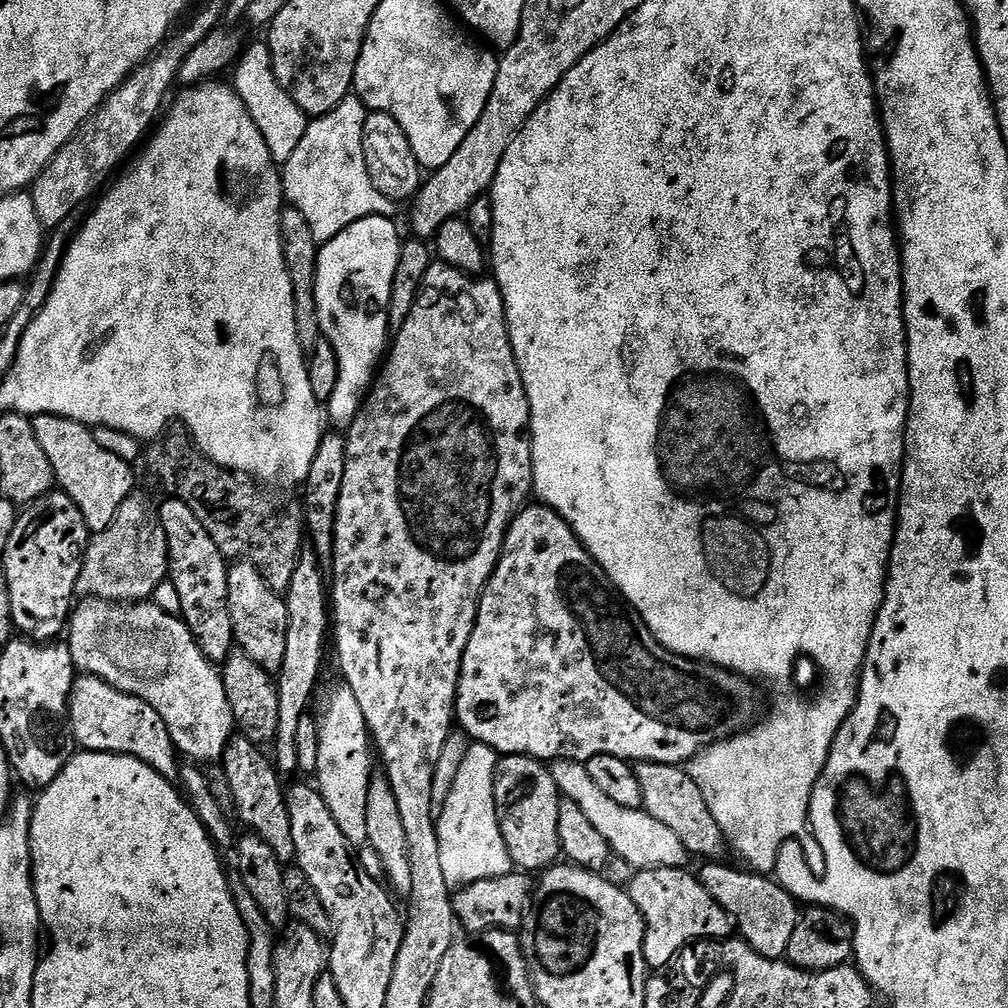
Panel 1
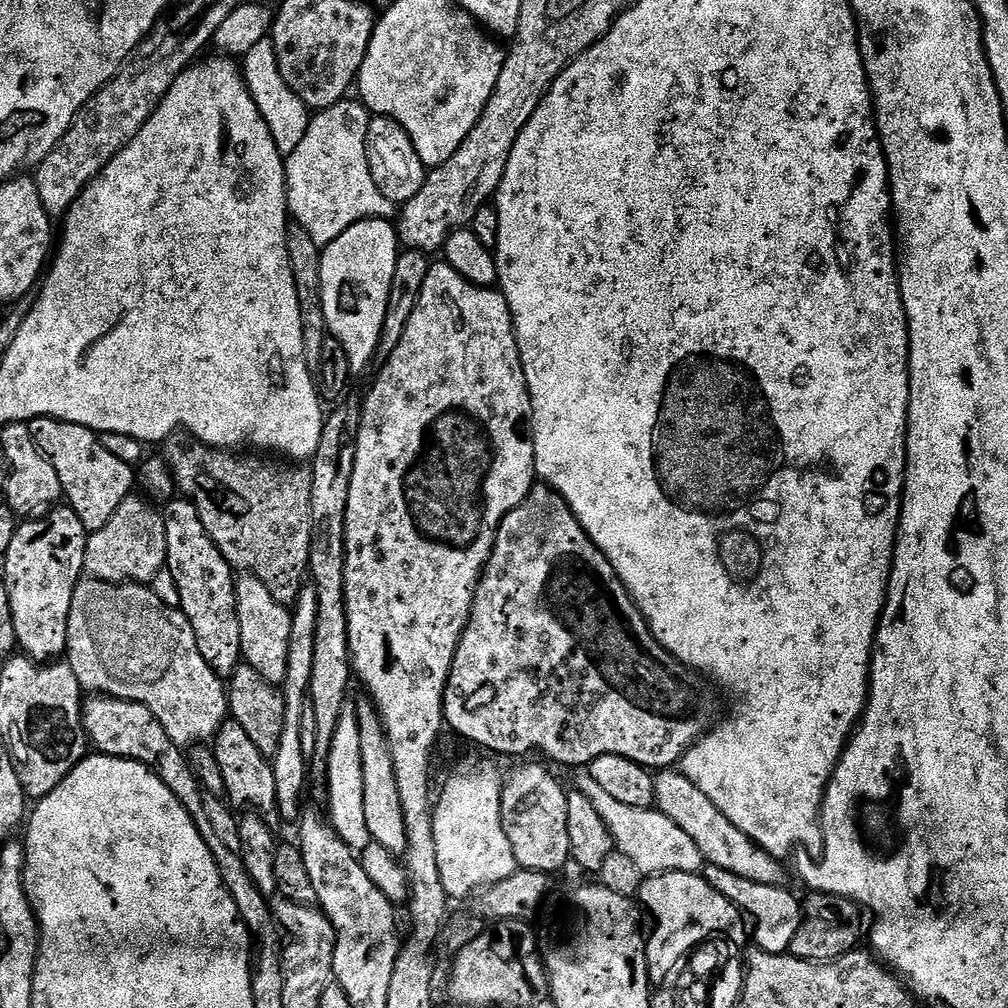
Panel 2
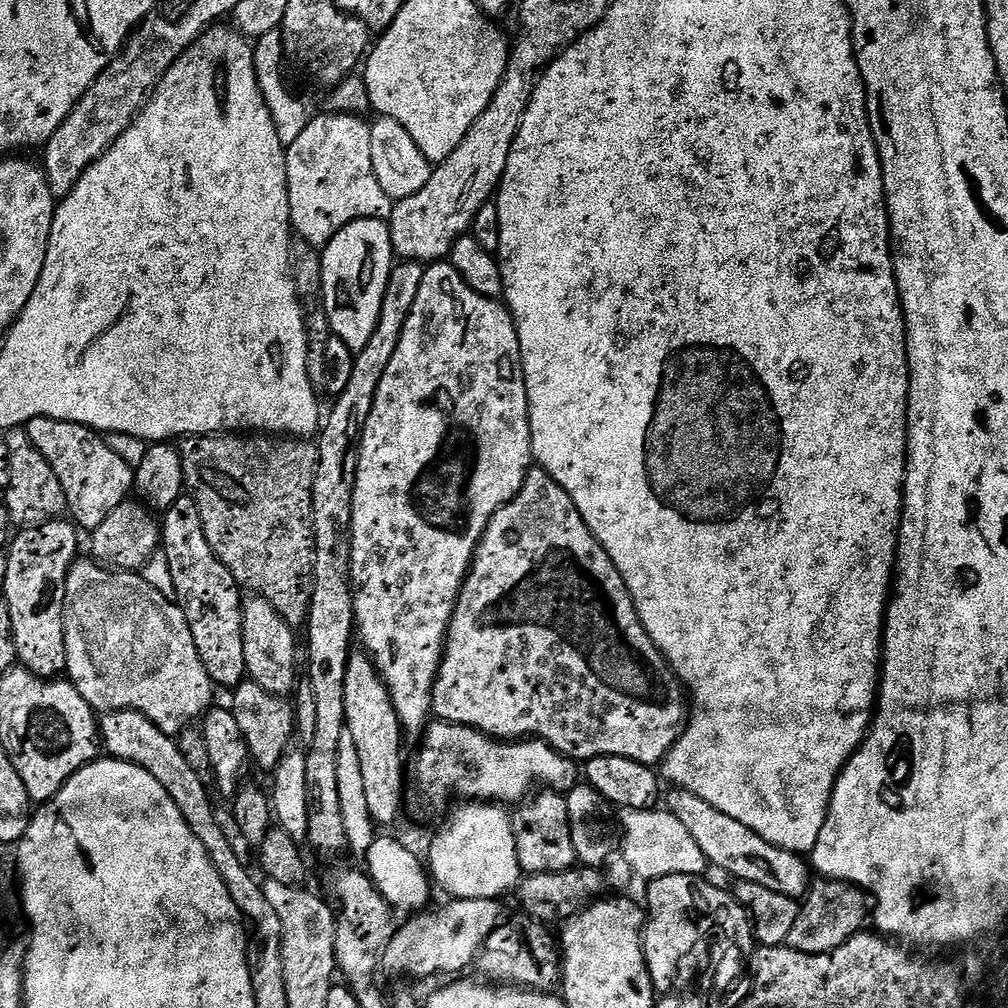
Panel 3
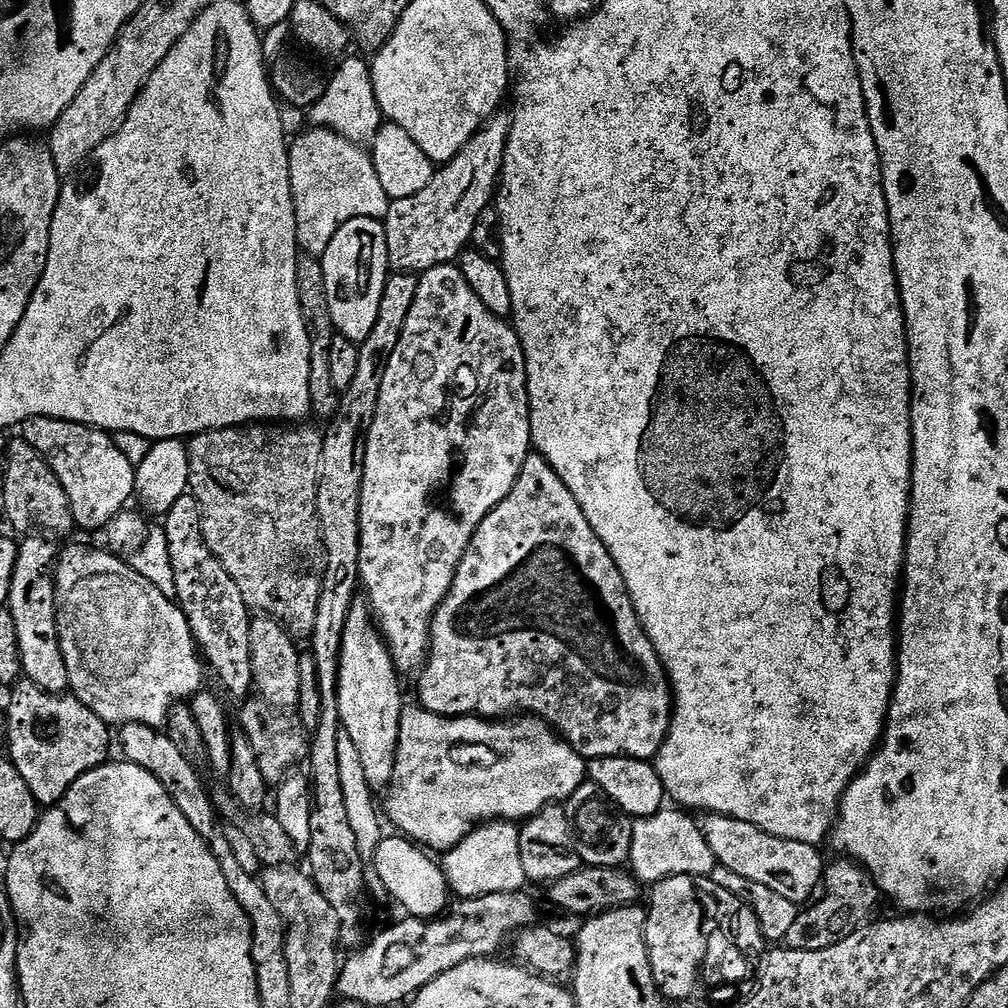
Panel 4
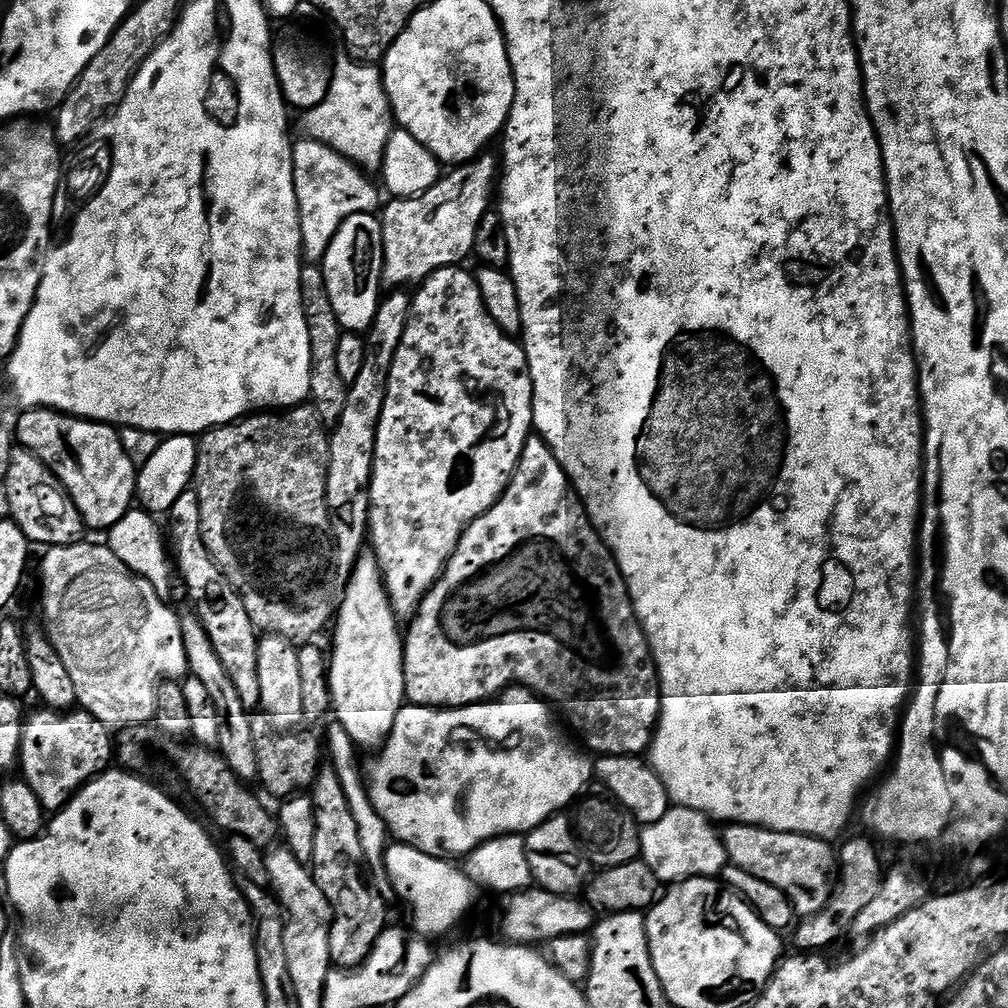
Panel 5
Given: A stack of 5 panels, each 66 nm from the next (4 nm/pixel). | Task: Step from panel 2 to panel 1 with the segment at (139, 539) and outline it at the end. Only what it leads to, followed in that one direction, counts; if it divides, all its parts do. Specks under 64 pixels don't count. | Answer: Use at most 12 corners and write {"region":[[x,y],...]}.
{"region":[[140,490],[89,539],[76,591],[144,602],[167,579],[157,501]]}

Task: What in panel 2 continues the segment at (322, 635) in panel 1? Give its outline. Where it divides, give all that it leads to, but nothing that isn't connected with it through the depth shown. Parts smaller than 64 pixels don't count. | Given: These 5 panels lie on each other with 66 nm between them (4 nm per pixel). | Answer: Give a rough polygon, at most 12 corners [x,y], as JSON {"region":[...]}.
{"region":[[318,598],[291,609],[282,742],[270,757],[281,821],[299,821],[310,760],[303,704],[314,667]]}

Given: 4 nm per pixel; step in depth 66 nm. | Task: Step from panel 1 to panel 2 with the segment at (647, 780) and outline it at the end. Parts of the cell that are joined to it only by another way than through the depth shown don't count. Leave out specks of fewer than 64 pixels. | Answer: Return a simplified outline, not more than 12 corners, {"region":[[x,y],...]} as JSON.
{"region":[[660,770],[655,807],[708,864],[783,885],[756,845],[680,770]]}

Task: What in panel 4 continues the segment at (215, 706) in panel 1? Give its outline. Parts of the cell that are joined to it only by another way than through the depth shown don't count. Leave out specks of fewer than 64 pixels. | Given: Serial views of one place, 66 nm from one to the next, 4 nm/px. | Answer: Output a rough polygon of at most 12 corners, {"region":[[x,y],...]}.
{"region":[[127,559],[56,562],[71,695],[163,729],[205,672],[186,614]]}

